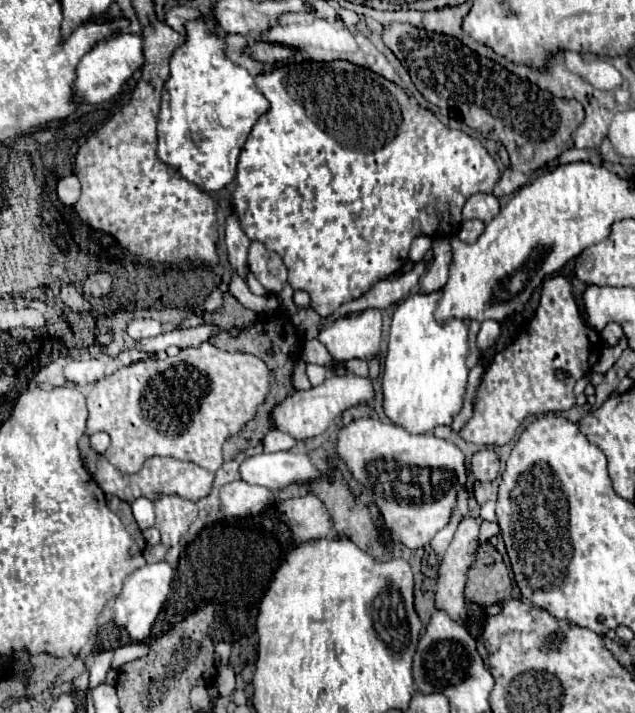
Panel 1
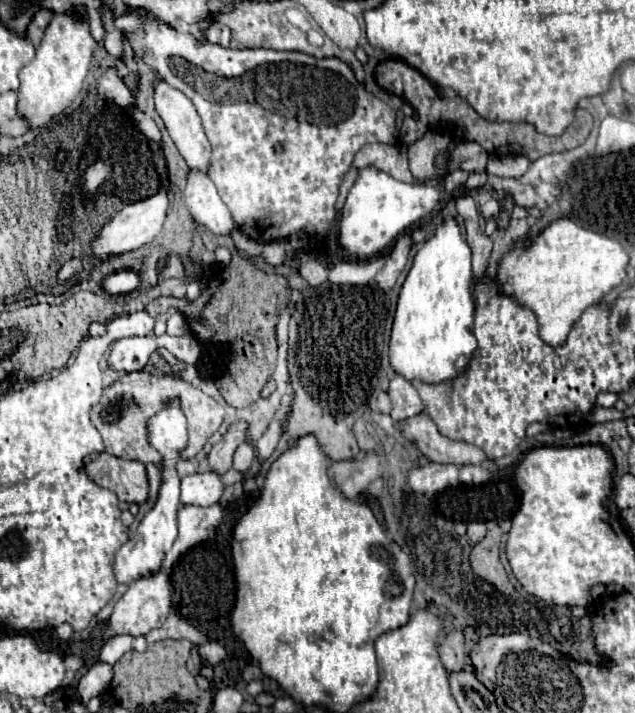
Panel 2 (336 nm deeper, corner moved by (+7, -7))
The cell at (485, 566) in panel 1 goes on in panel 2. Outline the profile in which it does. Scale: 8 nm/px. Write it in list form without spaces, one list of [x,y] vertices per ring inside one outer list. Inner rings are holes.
[[[488,522],[486,538],[472,548],[470,566],[478,578],[486,580],[488,584],[492,584],[498,592],[502,592],[508,598],[508,596],[512,596],[514,588],[512,588],[512,584],[504,572],[504,566],[500,564],[500,558],[498,558],[500,538],[502,538],[500,526],[496,522]]]

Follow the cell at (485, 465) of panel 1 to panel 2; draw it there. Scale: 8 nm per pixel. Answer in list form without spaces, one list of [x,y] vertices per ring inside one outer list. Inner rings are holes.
[[[430,462],[426,466],[420,466],[416,470],[410,470],[408,474],[408,486],[412,492],[420,494],[432,494],[432,492],[442,492],[458,480],[460,468],[454,464],[436,464]]]

